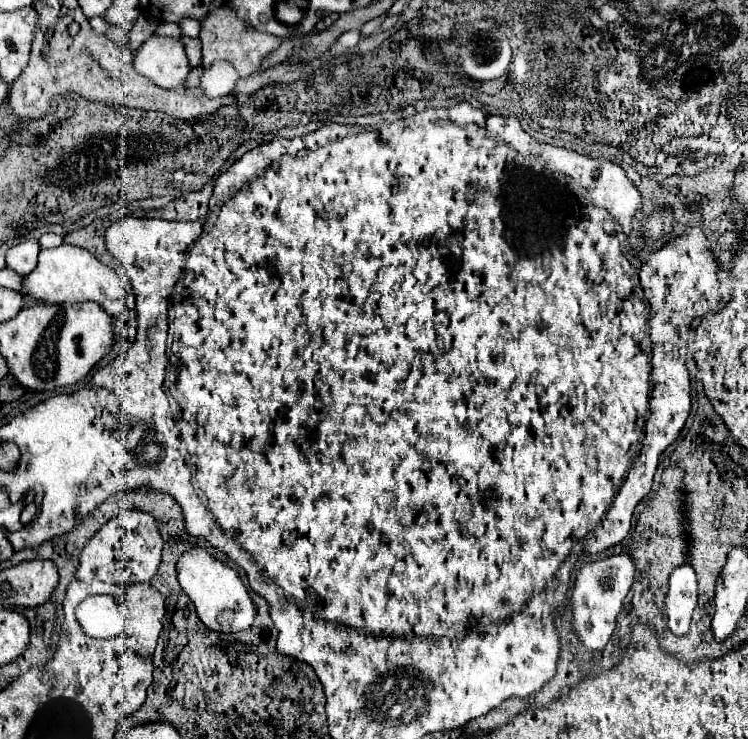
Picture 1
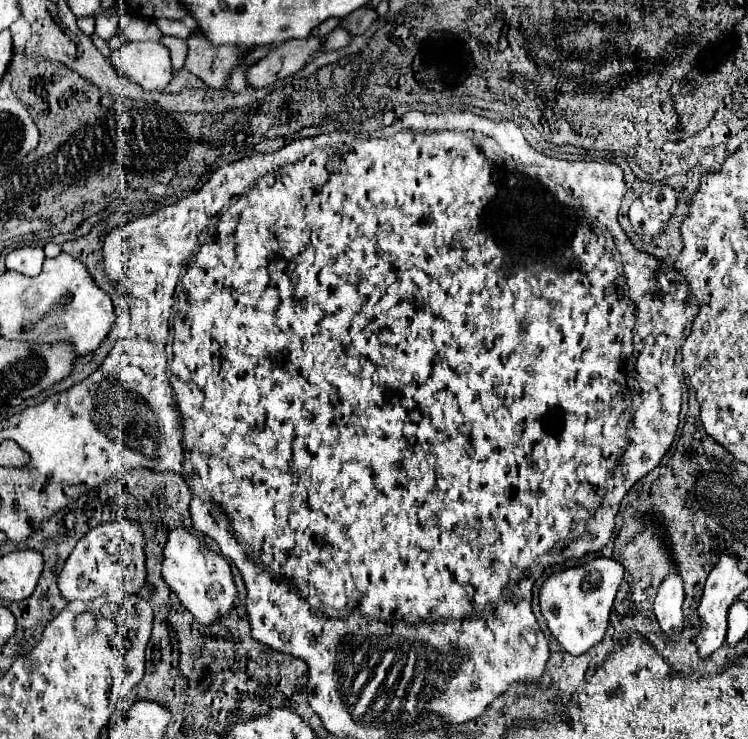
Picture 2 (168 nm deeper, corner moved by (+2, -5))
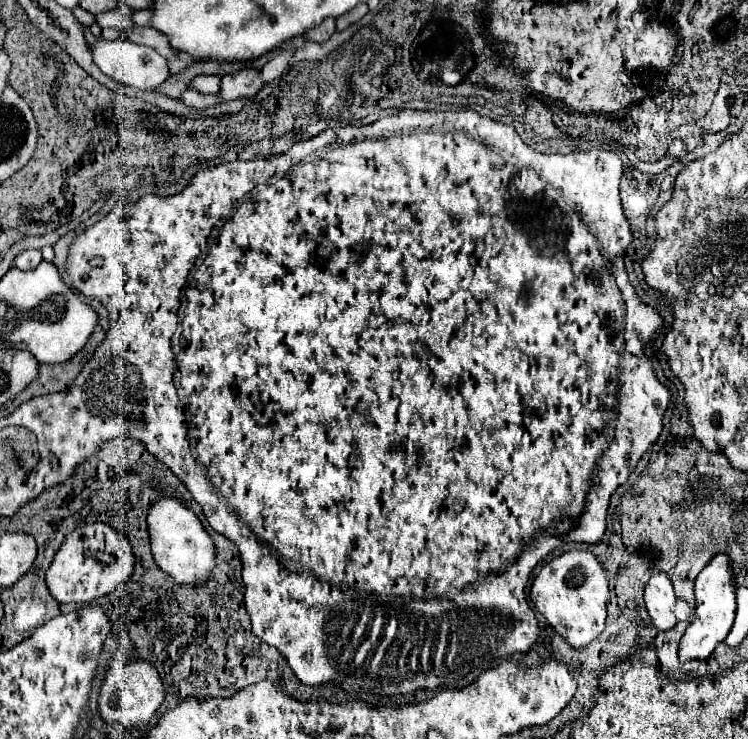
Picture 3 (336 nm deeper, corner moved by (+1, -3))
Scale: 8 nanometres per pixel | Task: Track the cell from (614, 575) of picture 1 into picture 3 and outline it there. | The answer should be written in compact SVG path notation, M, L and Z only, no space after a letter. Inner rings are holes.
M568 551L542 567L532 583L530 599L572 649L582 649L604 631L608 603L608 571L592 553Z

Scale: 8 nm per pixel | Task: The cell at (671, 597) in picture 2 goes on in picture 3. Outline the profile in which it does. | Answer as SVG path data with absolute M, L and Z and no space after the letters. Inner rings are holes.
M654 573L644 589L644 601L648 615L654 623L654 627L668 631L672 629L678 619L674 615L674 605L676 605L676 595L670 583L670 577L666 573Z

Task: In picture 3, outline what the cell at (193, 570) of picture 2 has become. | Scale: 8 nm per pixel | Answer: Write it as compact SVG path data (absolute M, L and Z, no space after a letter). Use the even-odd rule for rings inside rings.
M162 499L148 511L148 531L152 543L152 555L158 567L174 579L178 585L208 583L218 565L218 551L212 537L204 531L198 517L174 499Z

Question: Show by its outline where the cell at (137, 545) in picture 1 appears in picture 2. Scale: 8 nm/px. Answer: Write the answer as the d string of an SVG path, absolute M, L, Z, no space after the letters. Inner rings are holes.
M135 521L103 523L85 533L71 555L67 557L63 569L59 571L59 591L67 601L91 601L99 595L123 591L137 593L145 583L145 537Z

